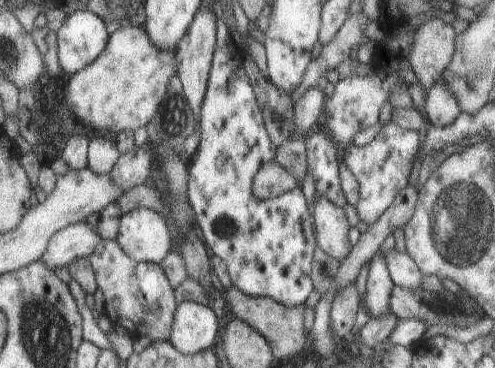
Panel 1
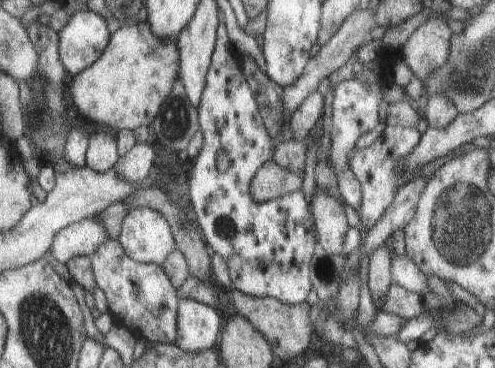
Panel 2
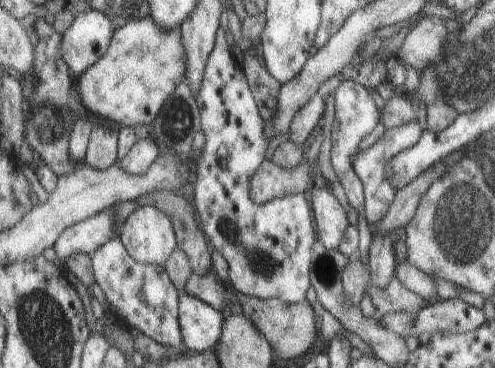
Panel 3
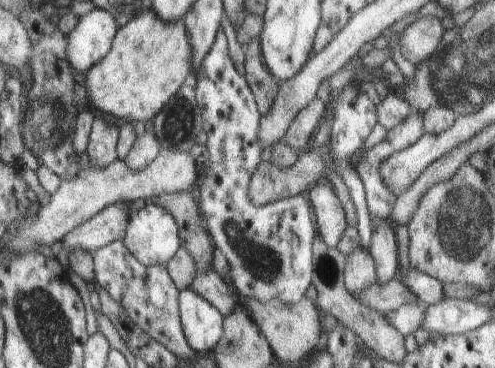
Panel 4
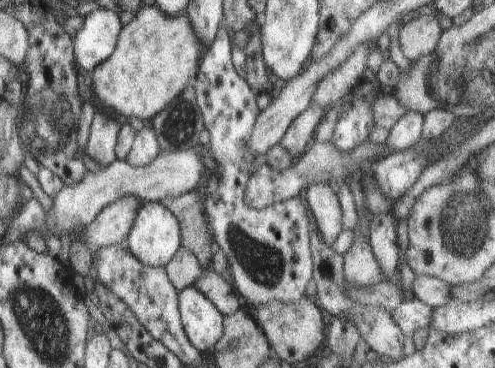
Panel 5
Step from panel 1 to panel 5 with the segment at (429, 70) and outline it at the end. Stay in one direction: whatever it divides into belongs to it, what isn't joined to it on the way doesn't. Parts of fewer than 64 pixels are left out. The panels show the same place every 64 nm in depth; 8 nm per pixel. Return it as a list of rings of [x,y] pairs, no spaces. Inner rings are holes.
[[[421,14],[399,30],[399,46],[401,52],[407,60],[419,60],[421,56],[431,54],[441,38],[441,28],[439,28],[439,18],[435,14]]]

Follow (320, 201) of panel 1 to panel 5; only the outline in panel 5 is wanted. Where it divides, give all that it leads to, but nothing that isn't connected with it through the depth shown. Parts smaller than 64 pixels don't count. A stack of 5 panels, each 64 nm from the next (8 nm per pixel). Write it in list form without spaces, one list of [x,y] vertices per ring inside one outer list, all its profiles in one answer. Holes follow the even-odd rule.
[[[317,182],[317,184],[307,186],[305,200],[307,200],[307,206],[311,206],[321,238],[331,246],[337,234],[345,230],[339,194],[335,194],[327,184]]]

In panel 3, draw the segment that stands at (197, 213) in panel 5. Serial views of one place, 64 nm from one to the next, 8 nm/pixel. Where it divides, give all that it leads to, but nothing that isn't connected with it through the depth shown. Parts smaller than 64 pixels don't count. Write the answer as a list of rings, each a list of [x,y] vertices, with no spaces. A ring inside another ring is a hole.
[[[153,192],[149,196],[143,196],[139,202],[141,206],[157,206],[171,216],[179,248],[189,256],[193,274],[207,276],[211,270],[211,254],[207,242],[209,238],[205,232],[201,232],[193,206],[183,196],[183,192]]]

